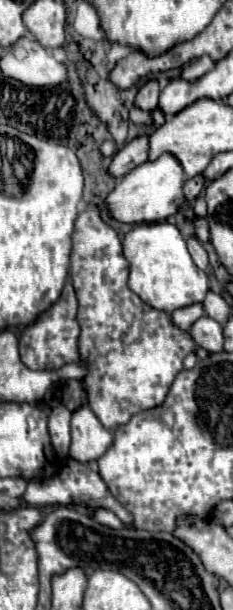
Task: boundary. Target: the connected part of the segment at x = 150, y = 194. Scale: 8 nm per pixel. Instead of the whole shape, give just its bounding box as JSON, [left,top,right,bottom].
[106,155,186,225]

